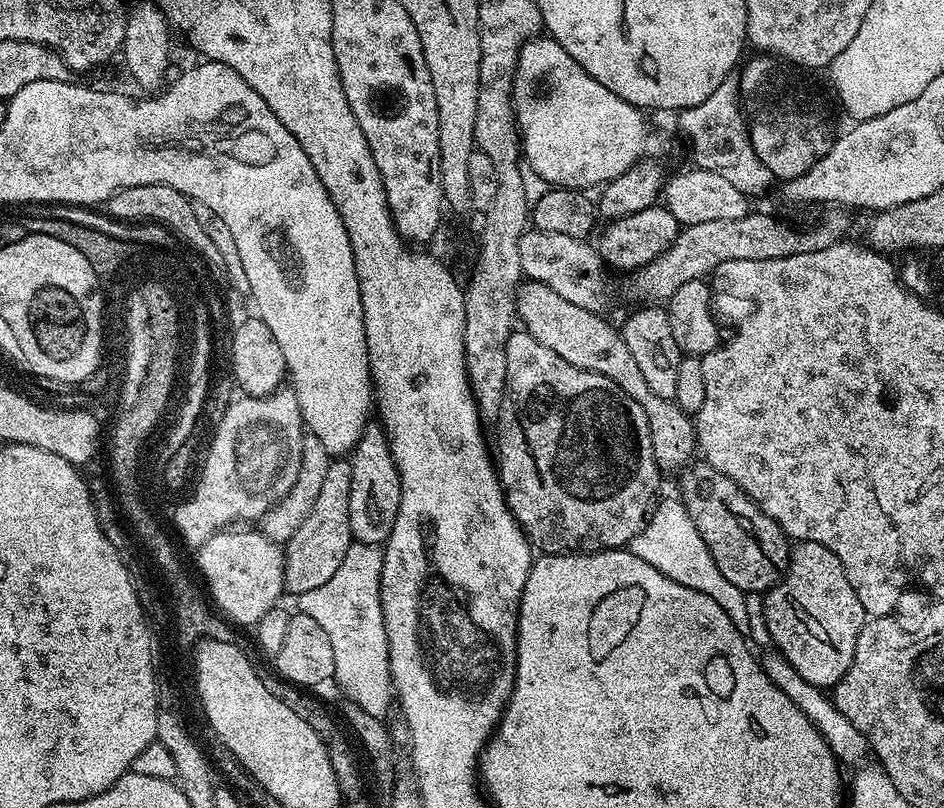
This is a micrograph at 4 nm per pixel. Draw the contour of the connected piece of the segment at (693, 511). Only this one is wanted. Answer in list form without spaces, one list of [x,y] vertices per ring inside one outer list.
[[[706,462],[683,469],[680,478],[686,510],[694,518],[694,526],[698,526],[698,534],[702,534],[702,542],[706,542],[714,562],[718,562],[718,570],[745,594],[767,593],[788,570],[790,541],[778,522],[767,516],[734,481]]]

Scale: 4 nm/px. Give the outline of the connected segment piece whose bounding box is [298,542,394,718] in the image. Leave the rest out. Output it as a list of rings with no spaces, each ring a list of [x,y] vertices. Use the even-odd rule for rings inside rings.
[[[353,542],[342,566],[330,578],[330,582],[318,586],[318,590],[306,590],[298,597],[299,611],[310,614],[326,634],[330,634],[330,646],[334,646],[334,684],[353,700],[366,714],[387,717],[388,703],[394,700],[386,622],[382,614],[380,575],[384,565],[383,551],[375,544]]]

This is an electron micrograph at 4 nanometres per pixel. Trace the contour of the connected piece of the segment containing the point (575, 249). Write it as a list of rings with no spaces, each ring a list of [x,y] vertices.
[[[539,230],[524,233],[518,246],[518,255],[522,258],[522,270],[528,280],[542,282],[550,286],[554,294],[582,306],[582,310],[603,313],[608,304],[608,280],[604,277],[606,265],[595,243],[587,239],[570,238],[570,234],[550,234]]]

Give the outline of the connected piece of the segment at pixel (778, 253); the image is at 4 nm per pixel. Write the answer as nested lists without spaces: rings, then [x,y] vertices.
[[[832,206],[817,218],[816,224],[809,228],[791,228],[784,220],[775,220],[772,216],[763,216],[756,210],[749,211],[748,215],[742,218],[714,218],[714,222],[698,222],[681,227],[675,242],[663,252],[654,262],[636,269],[631,273],[632,292],[640,299],[640,302],[666,302],[686,282],[704,280],[711,277],[713,270],[722,266],[722,262],[758,262],[766,258],[786,258],[790,254],[810,254],[814,250],[826,250],[826,246],[839,244],[845,239],[848,232],[847,211]]]

